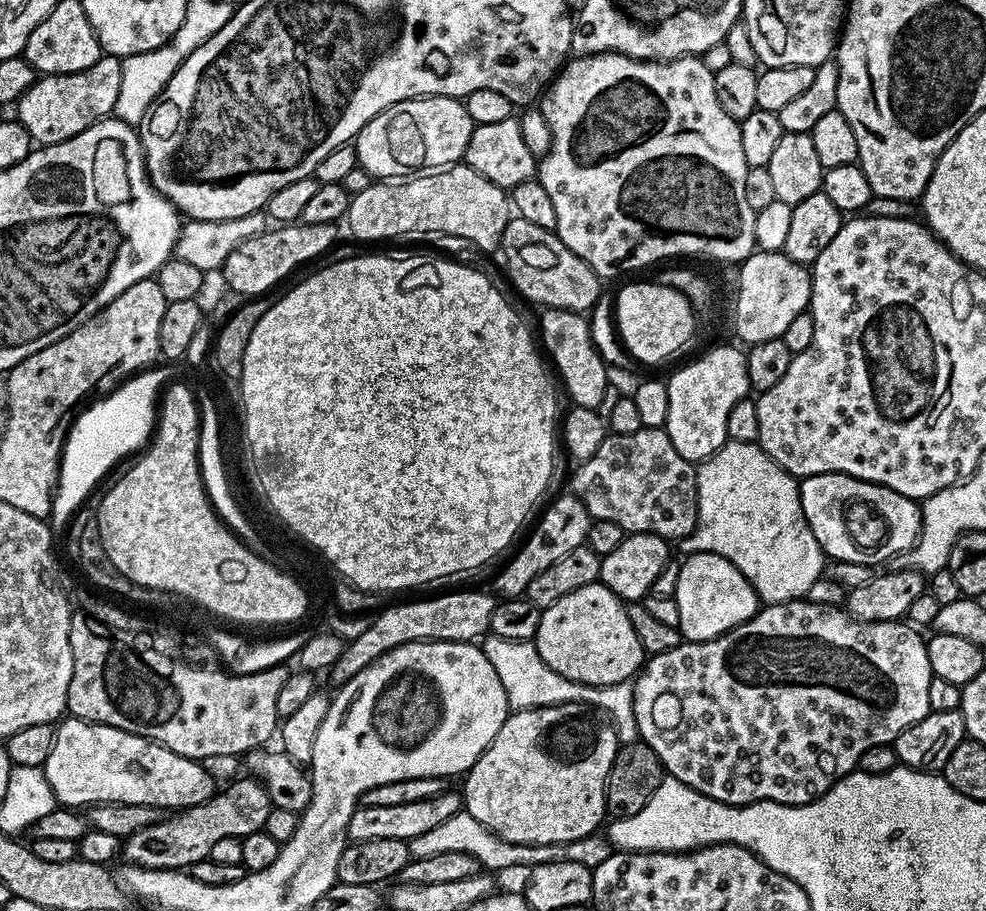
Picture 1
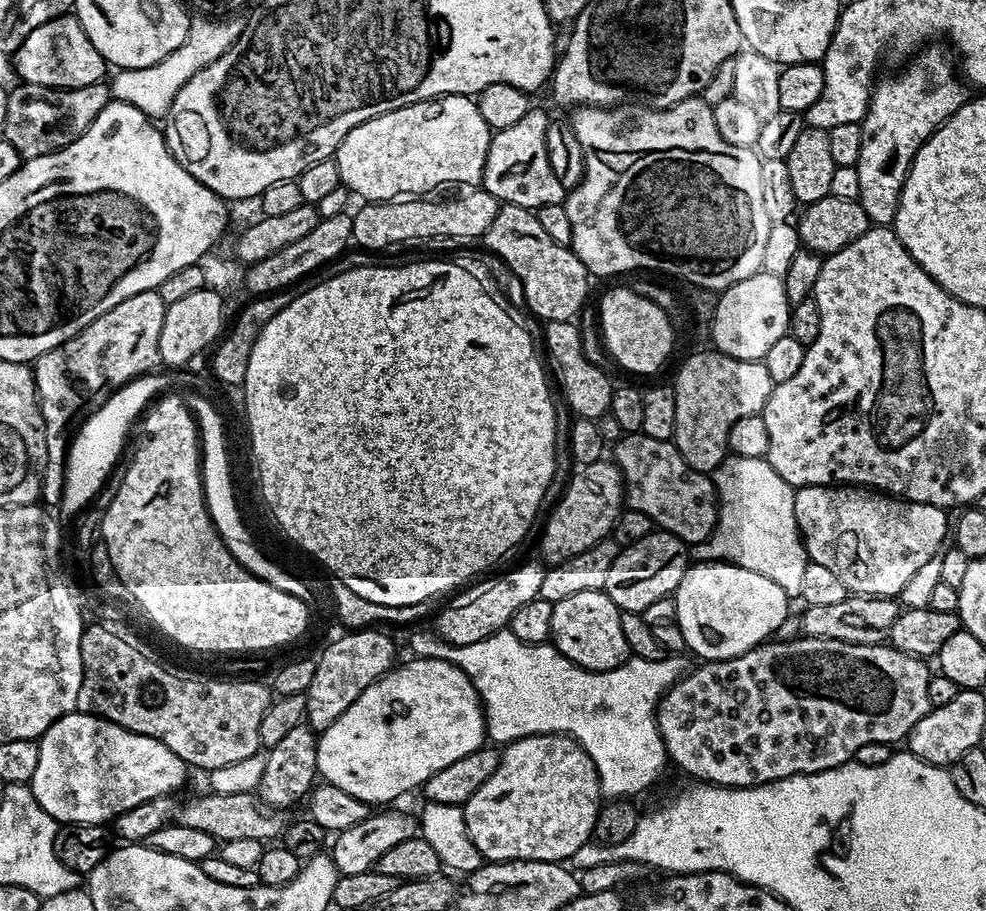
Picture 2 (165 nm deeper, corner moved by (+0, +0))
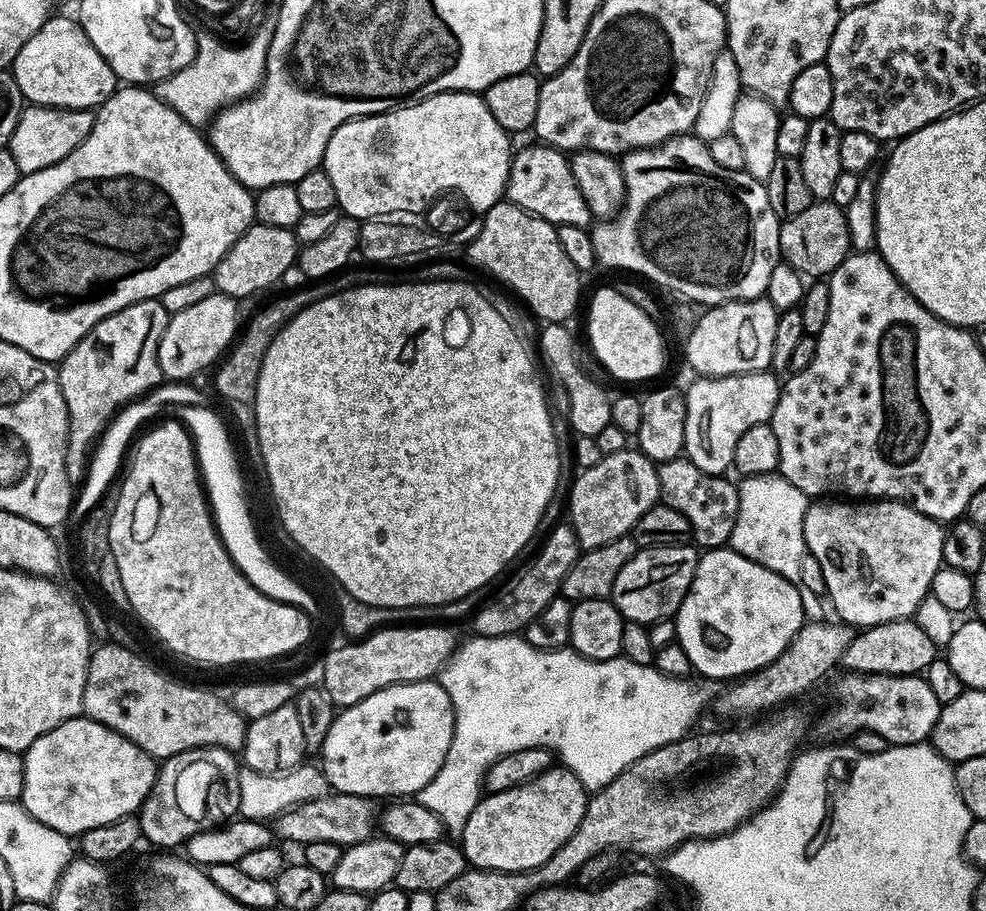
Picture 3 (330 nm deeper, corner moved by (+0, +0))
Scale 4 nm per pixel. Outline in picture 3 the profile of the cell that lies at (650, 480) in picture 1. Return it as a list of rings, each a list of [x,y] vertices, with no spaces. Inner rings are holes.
[[[686,458],[665,460],[657,467],[656,473],[660,500],[666,506],[674,506],[678,514],[686,514],[686,522],[692,527],[691,539],[701,549],[723,548],[731,541],[734,522],[738,518],[740,489],[728,481],[727,475],[706,474]]]

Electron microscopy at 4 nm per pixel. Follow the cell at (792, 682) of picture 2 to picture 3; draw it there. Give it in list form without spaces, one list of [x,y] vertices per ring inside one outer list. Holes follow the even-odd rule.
[[[863,674],[841,675],[840,685],[836,692],[840,701],[820,720],[820,736],[824,742],[844,742],[858,732],[873,732],[882,734],[889,745],[923,744],[931,737],[934,722],[938,722],[941,704],[934,698],[934,690],[926,686],[923,675],[915,676],[865,676]]]

